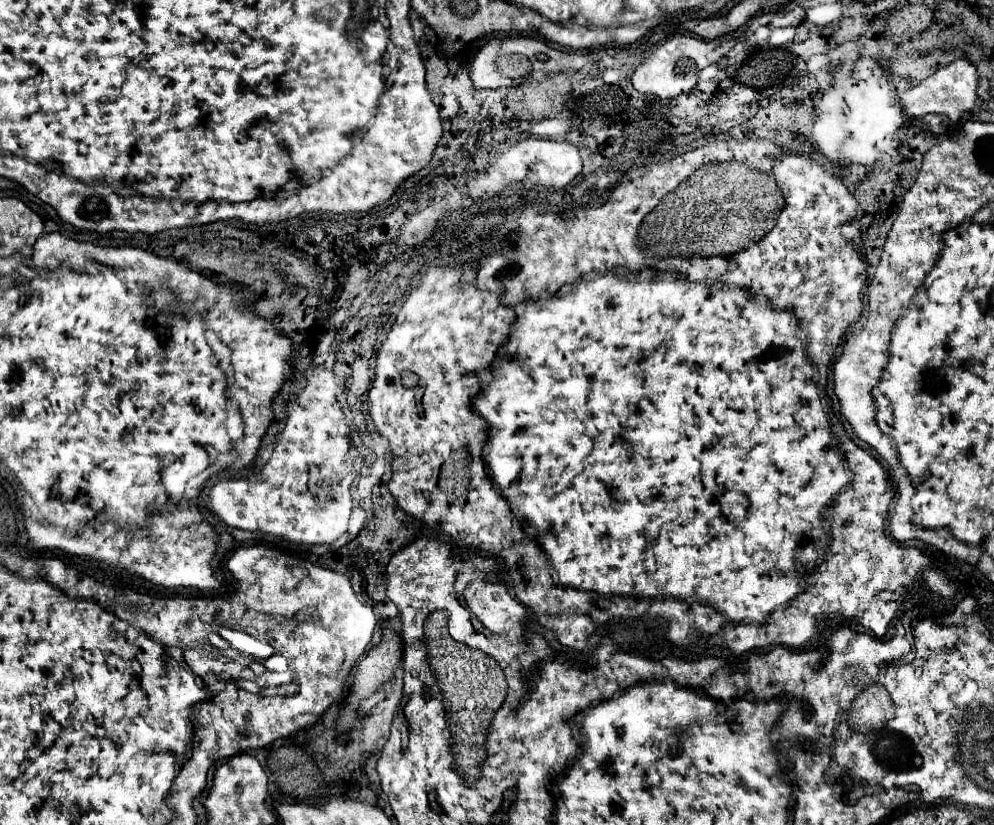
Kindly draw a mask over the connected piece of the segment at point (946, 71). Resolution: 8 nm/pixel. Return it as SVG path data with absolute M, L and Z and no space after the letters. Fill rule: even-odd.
M957 59L951 65L937 69L931 77L923 79L919 85L903 91L899 95L899 105L905 113L905 117L909 117L909 119L917 119L927 113L941 113L941 115L947 115L953 123L957 123L959 117L973 107L975 97L977 97L975 91L977 91L975 65L971 65L965 59Z

